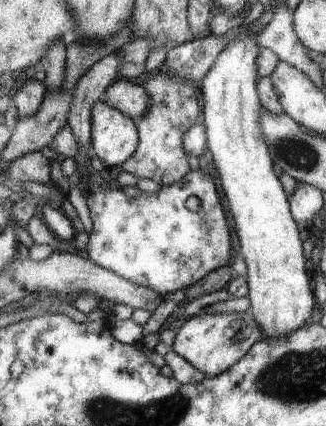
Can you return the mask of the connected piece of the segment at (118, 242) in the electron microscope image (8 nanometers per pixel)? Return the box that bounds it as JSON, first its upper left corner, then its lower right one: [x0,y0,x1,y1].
[86,167,235,295]

